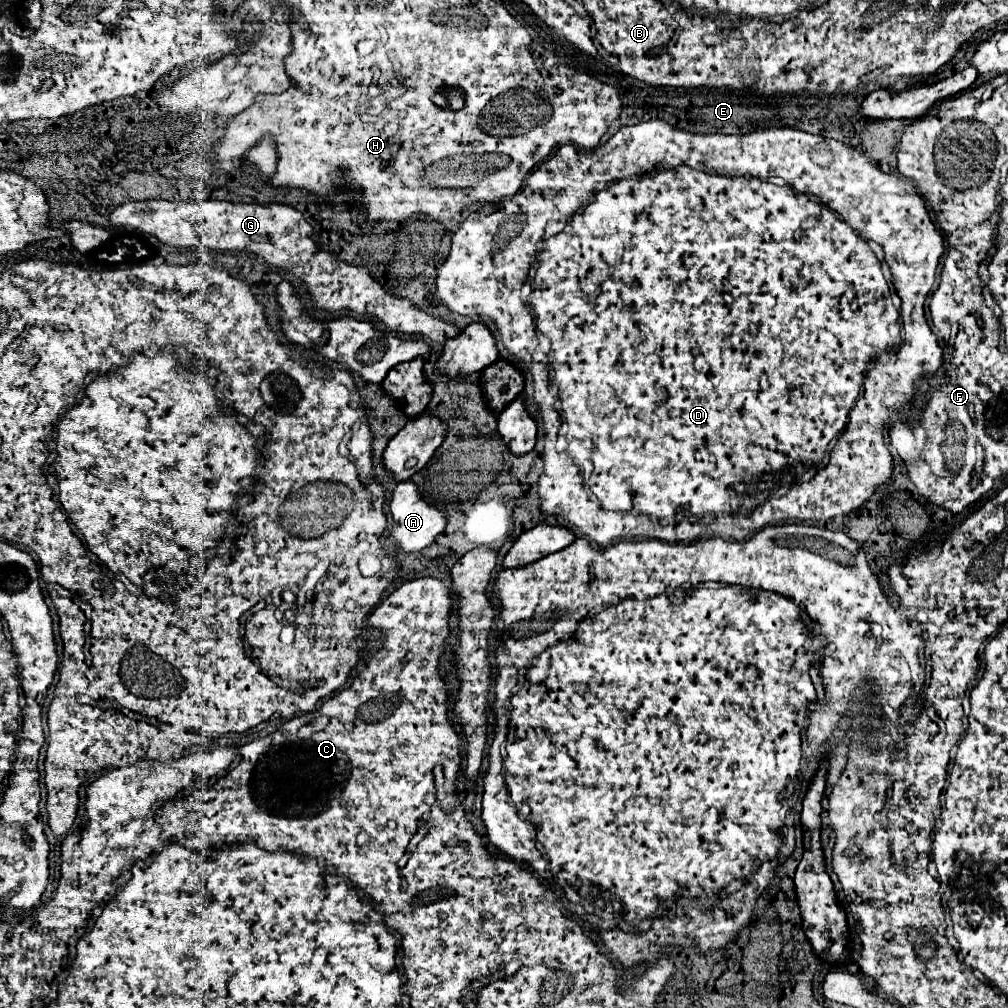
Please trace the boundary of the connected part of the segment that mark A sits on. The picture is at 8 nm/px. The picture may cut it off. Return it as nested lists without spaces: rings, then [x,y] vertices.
[[[407,480],[407,482],[401,482],[395,486],[393,494],[391,494],[391,500],[389,500],[389,512],[391,512],[391,518],[393,518],[393,528],[391,528],[391,534],[389,534],[389,540],[397,546],[397,550],[403,550],[403,552],[421,552],[423,548],[427,548],[435,536],[445,528],[445,514],[433,506],[429,506],[417,492],[417,486]]]

